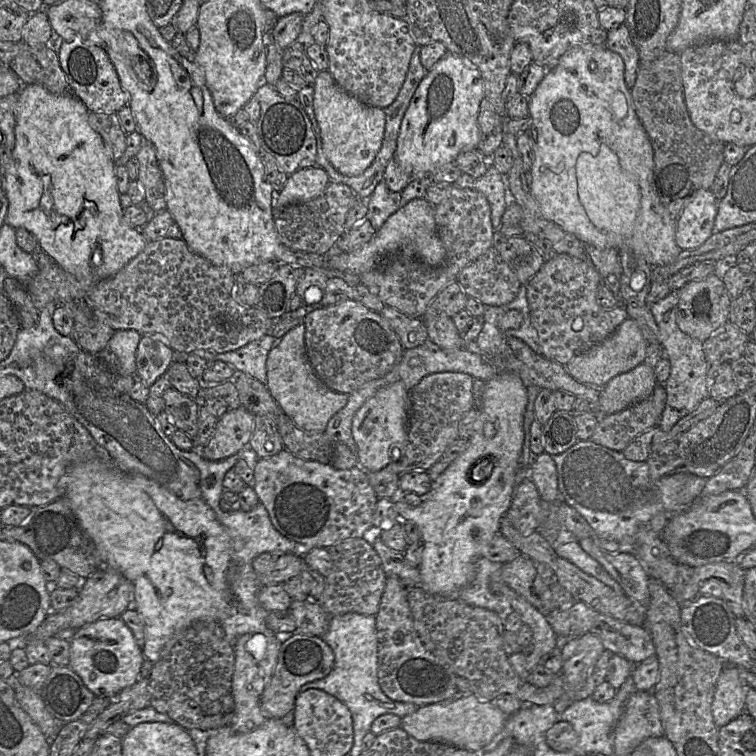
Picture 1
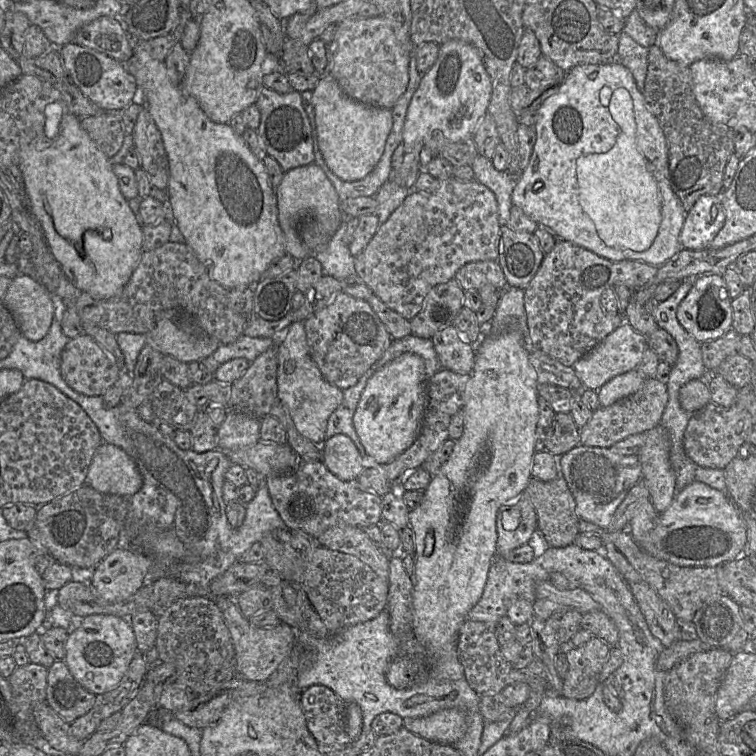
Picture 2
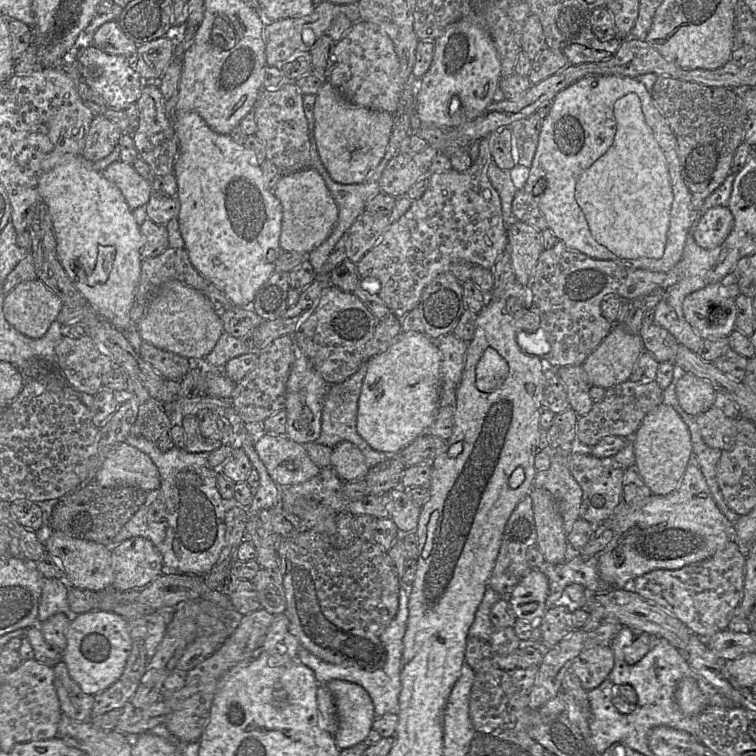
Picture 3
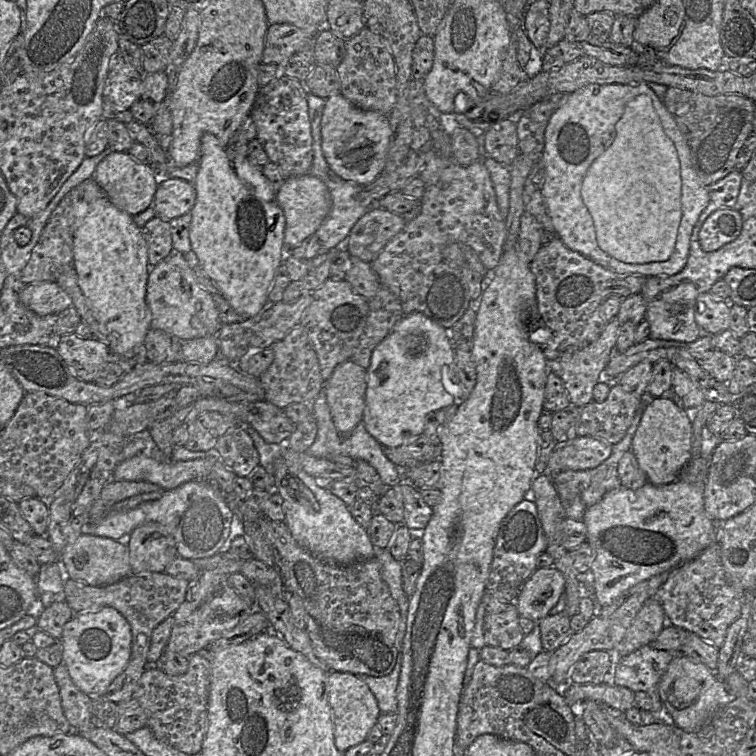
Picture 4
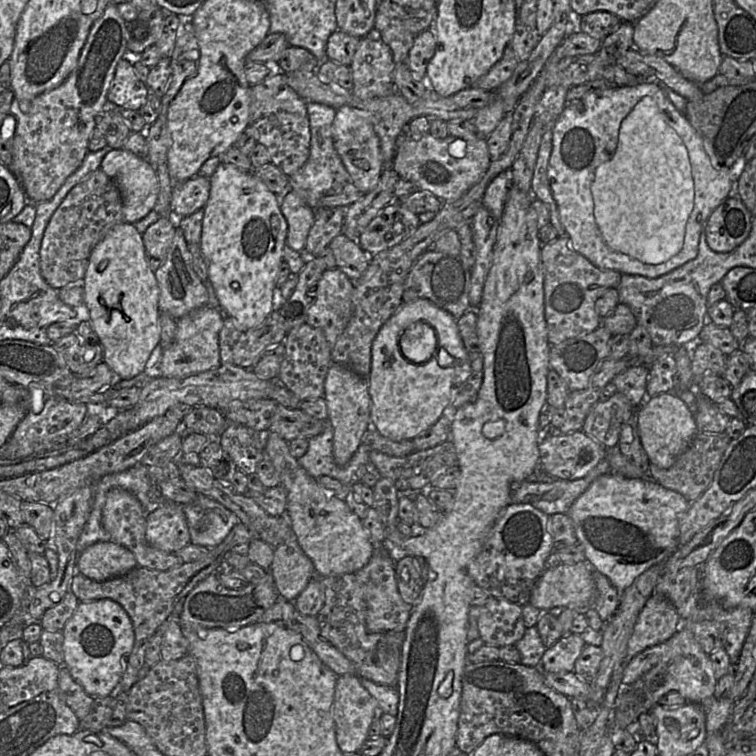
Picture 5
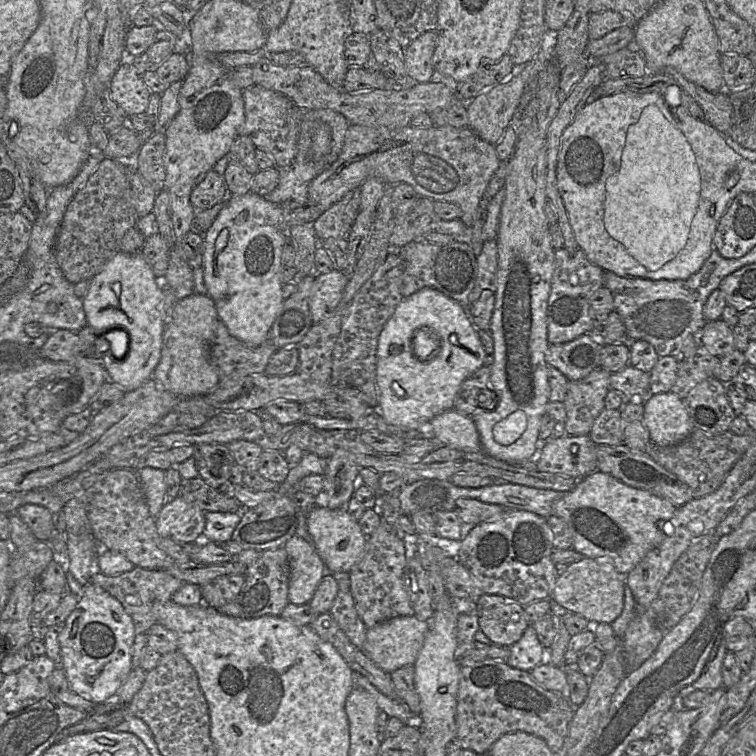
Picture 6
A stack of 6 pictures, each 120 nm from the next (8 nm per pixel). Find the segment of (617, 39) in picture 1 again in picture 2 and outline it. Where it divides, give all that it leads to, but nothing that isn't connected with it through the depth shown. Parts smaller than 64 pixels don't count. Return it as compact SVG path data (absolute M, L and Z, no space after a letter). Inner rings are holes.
M625 32L618 35L618 51L612 62L626 66L632 73L638 89L642 92L648 68L648 48L641 46Z

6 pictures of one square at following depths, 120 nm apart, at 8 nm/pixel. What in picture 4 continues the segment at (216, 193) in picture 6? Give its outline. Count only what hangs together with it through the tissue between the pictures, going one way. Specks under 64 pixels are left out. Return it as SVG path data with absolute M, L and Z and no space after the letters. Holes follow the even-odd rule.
M161 177L152 206L157 216L170 222L190 213L195 200L193 184L179 178Z

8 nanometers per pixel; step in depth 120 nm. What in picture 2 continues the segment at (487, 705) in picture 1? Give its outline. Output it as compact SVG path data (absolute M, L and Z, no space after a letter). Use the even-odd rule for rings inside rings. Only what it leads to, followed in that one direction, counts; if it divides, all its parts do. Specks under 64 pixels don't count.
M457 708L443 709L421 718L406 718L403 727L434 743L454 745L467 730L466 717Z

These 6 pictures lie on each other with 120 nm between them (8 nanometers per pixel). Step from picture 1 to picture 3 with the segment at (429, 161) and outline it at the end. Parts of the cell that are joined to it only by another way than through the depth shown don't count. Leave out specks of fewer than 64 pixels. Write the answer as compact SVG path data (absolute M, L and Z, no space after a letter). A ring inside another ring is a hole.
M467 20L451 24L434 44L432 64L417 87L415 114L426 126L455 129L479 117L494 100L501 63L488 33ZM454 97L461 101L460 108L452 106Z

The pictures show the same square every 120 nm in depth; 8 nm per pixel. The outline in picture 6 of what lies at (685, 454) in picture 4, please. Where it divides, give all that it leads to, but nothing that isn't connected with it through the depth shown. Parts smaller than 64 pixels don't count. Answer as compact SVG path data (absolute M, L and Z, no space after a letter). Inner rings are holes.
M672 392L650 396L644 402L644 422L650 440L658 446L671 446L693 431L683 400Z

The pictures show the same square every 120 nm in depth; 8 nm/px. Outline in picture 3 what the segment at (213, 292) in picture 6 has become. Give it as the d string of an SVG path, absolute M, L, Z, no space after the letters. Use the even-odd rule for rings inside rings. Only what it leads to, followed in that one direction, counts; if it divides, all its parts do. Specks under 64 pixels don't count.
M195 112L175 113L172 121L178 142L173 169L180 207L177 219L184 249L195 269L223 291L234 306L250 308L258 289L275 272L276 261L283 252L279 242L283 218L281 203L273 190L266 187L253 151L236 143L230 135L212 130Z

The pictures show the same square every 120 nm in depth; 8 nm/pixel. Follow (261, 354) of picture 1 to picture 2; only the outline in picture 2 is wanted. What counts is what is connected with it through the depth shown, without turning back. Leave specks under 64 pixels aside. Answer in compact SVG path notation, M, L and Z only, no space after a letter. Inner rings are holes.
M241 335L232 343L219 344L211 356L217 364L223 364L234 358L245 358L252 363L273 344L272 338Z

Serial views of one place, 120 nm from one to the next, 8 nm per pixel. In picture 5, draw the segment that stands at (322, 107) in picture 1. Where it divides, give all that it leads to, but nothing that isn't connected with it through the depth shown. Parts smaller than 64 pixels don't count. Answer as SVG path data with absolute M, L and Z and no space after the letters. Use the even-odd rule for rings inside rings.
M344 105L336 110L332 128L334 147L351 181L363 195L368 194L376 187L383 171L380 142L371 123L370 114Z

